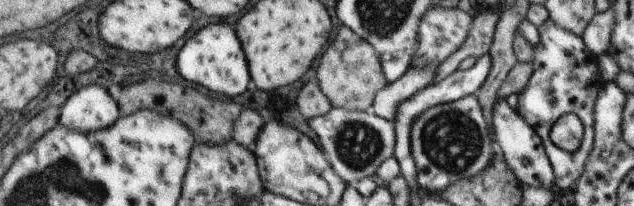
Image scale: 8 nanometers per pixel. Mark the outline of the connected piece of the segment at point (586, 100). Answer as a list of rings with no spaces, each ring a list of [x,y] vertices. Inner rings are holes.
[[[546,19],[539,27],[538,42],[532,55],[532,72],[523,91],[517,96],[516,112],[535,130],[544,146],[552,166],[552,184],[559,190],[572,188],[571,184],[580,179],[584,164],[592,151],[595,142],[594,108],[603,81],[600,78],[596,56],[589,53],[580,36],[560,28],[550,19]],[[565,114],[575,114],[582,123],[583,135],[580,146],[574,152],[566,152],[554,146],[549,139],[551,126]]]

